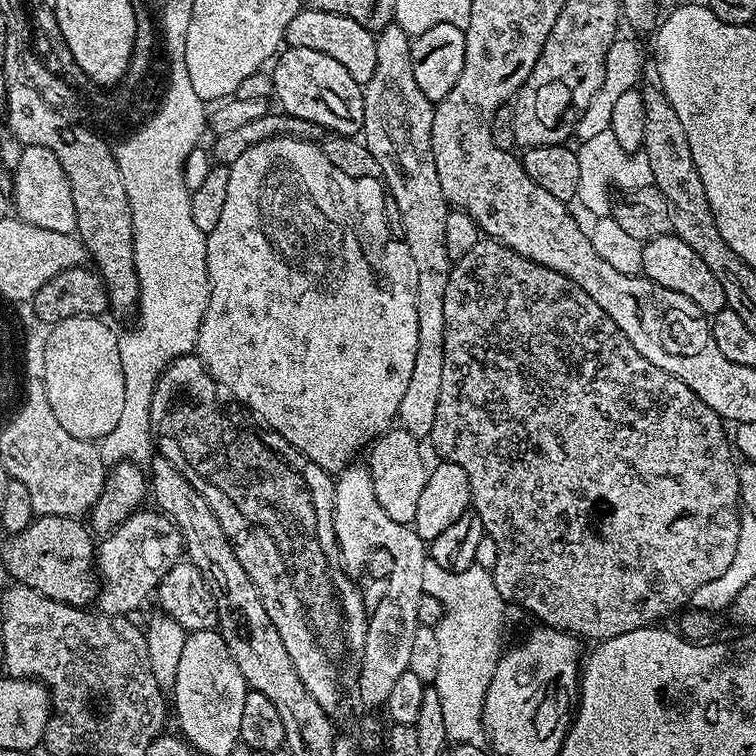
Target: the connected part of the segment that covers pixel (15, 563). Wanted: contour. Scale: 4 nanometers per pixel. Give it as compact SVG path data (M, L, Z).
M36 516L26 530L7 537L4 564L15 583L38 590L46 598L84 608L97 599L98 580L94 575L94 539L79 519L70 516Z

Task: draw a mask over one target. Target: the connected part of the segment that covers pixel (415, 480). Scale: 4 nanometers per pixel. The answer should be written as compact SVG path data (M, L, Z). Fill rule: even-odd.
M393 426L377 436L367 449L368 473L374 484L374 494L378 503L394 522L412 525L414 514L418 510L418 498L422 495L422 486L426 486L429 465L424 465L424 456L420 453L421 441L411 436L405 428Z

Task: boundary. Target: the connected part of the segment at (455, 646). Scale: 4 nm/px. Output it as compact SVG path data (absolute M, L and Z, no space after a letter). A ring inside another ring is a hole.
M428 558L422 570L422 586L425 595L442 602L444 608L443 617L435 627L439 662L438 674L432 682L432 687L441 699L446 734L451 743L475 743L483 733L485 694L489 689L490 678L493 677L500 656L500 634L506 601L499 594L491 571L476 565L468 567L465 571L454 572L438 566L436 562Z

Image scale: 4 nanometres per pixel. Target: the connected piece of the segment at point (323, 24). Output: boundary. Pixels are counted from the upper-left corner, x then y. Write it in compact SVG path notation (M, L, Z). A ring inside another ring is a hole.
M305 7L290 22L284 31L284 44L289 48L305 48L318 50L334 62L346 69L346 74L354 78L354 82L366 85L374 74L374 62L377 61L376 37L366 26L358 26L354 18L346 18L342 14L334 14L326 10Z

